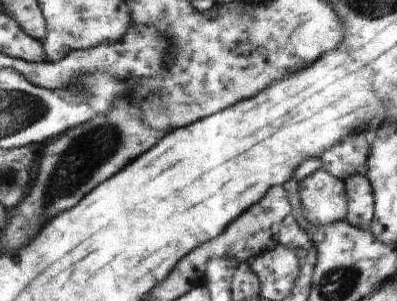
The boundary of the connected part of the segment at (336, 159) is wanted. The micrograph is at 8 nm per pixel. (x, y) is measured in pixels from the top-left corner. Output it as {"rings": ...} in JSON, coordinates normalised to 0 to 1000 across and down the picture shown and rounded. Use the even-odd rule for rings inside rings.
{"rings":[[[935,422],[929,435],[909,435],[909,449],[889,449],[889,462],[869,462],[869,475],[849,475],[829,515],[809,515],[811,561],[864,601],[897,578],[924,581],[945,442],[952,429]]]}

